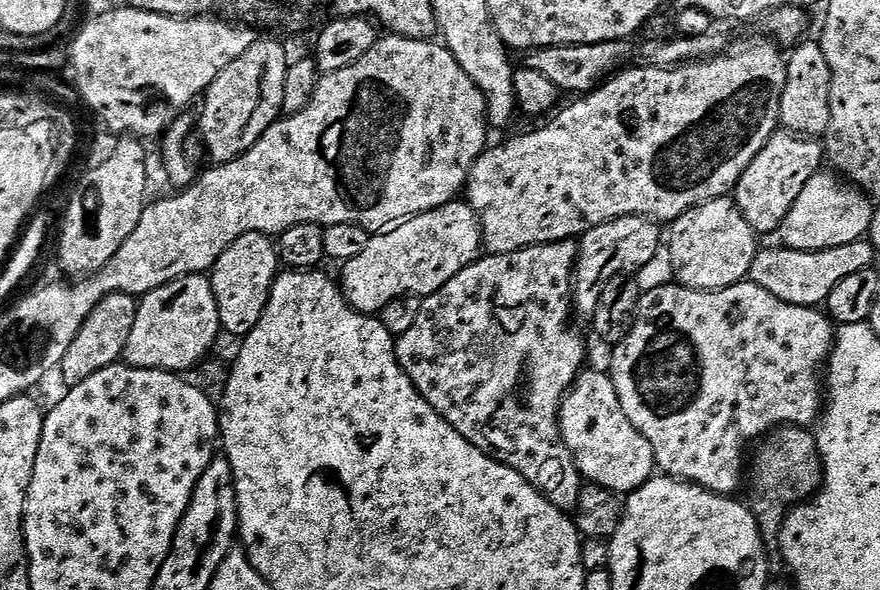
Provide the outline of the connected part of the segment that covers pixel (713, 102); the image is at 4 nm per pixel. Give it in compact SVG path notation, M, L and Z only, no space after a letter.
M771 39L756 40L744 49L725 51L703 62L689 62L675 68L625 67L604 81L593 92L581 95L573 104L565 103L537 132L524 132L497 148L489 147L474 162L466 185L466 203L480 215L484 226L484 248L489 253L517 252L535 244L553 244L559 240L576 240L584 236L594 226L602 226L611 220L623 216L647 216L657 222L671 222L686 214L691 208L697 208L708 200L717 200L728 196L735 189L738 178L746 174L746 166L754 162L758 150L775 134L780 124L782 90L786 90L786 70L788 61L781 45Z

